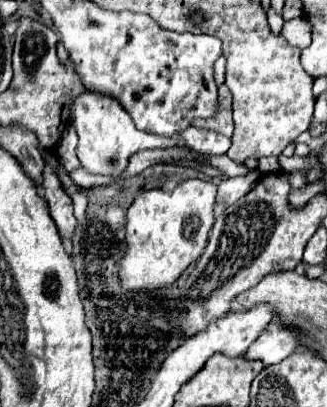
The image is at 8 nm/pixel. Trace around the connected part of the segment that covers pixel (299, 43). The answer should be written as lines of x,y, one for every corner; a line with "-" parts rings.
297,16
283,24
281,34
291,46
307,48
311,44
311,22
305,16

